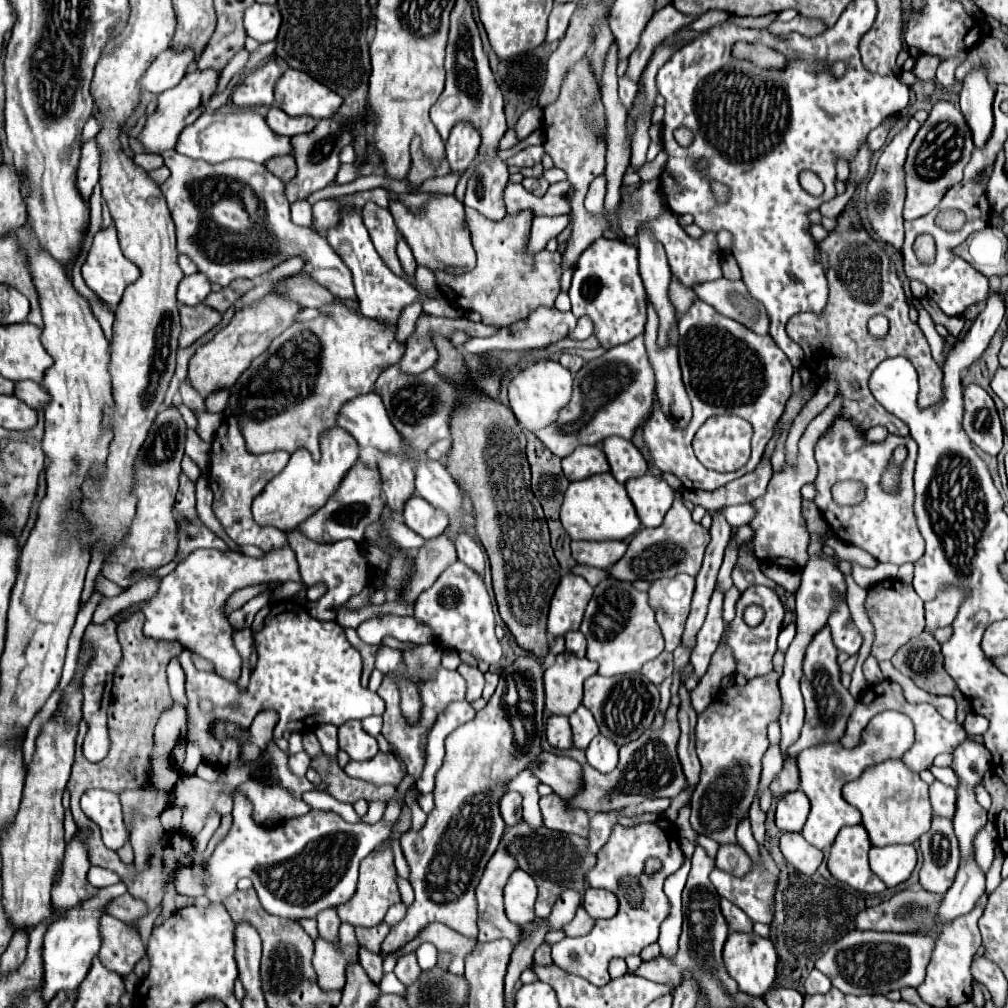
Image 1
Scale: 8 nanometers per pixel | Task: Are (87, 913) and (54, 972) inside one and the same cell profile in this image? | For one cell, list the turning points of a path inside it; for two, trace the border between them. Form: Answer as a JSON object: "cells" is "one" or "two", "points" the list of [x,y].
{"cells":"one","points":[[58,963]]}

